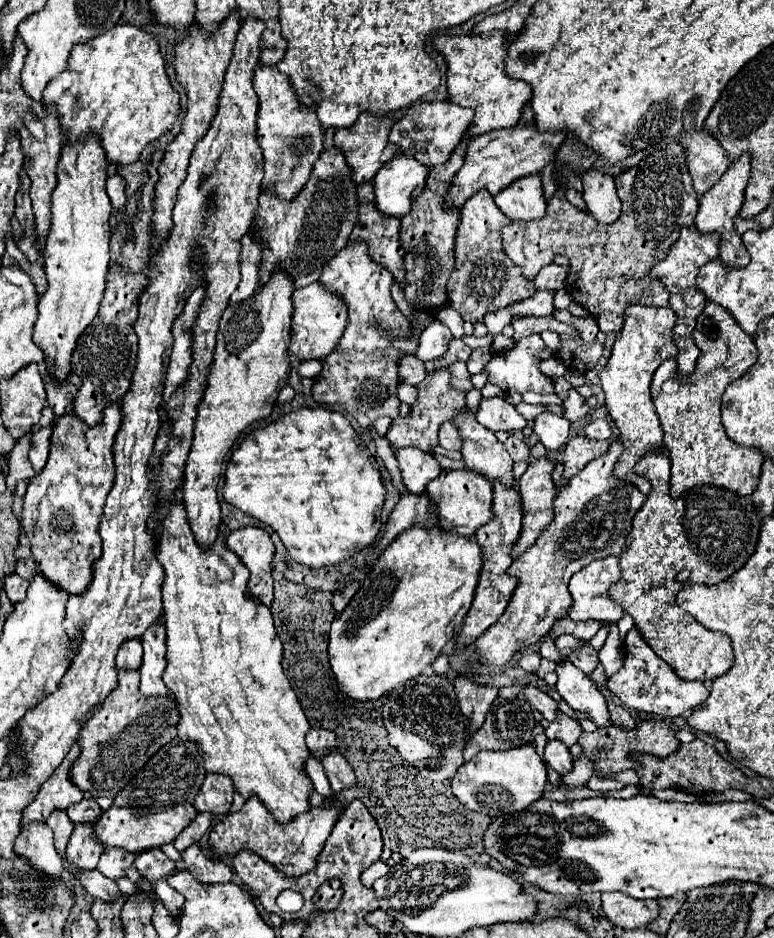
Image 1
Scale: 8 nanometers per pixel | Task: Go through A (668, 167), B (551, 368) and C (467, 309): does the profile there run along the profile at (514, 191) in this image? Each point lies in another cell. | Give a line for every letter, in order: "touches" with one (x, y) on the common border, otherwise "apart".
A: touches (536, 219)
B: apart
C: touches (500, 209)

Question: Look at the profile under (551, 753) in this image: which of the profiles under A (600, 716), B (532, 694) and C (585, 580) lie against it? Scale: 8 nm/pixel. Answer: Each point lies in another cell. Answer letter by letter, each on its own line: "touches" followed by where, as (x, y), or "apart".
A: apart
B: apart
C: apart

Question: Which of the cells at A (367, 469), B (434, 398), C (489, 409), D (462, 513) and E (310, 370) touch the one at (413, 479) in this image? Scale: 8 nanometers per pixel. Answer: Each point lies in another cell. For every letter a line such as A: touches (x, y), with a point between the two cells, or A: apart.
A: apart
B: touches (416, 448)
C: apart
D: touches (432, 480)
E: apart

